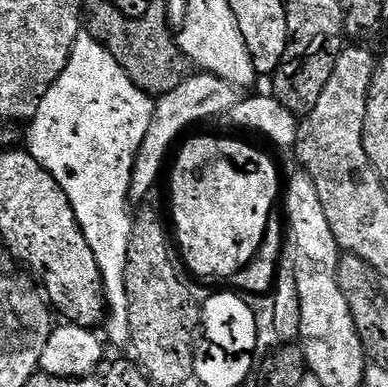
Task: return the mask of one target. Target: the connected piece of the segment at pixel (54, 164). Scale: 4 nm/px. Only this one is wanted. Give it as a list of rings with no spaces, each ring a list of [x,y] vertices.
[[[81,34],[73,42],[69,62],[61,78],[49,86],[37,114],[29,121],[29,151],[65,190],[77,214],[77,222],[97,258],[107,302],[106,339],[130,345],[129,298],[125,290],[125,266],[133,223],[133,204],[128,200],[131,175],[146,130],[153,119],[156,101],[141,91],[109,54],[105,45]]]

